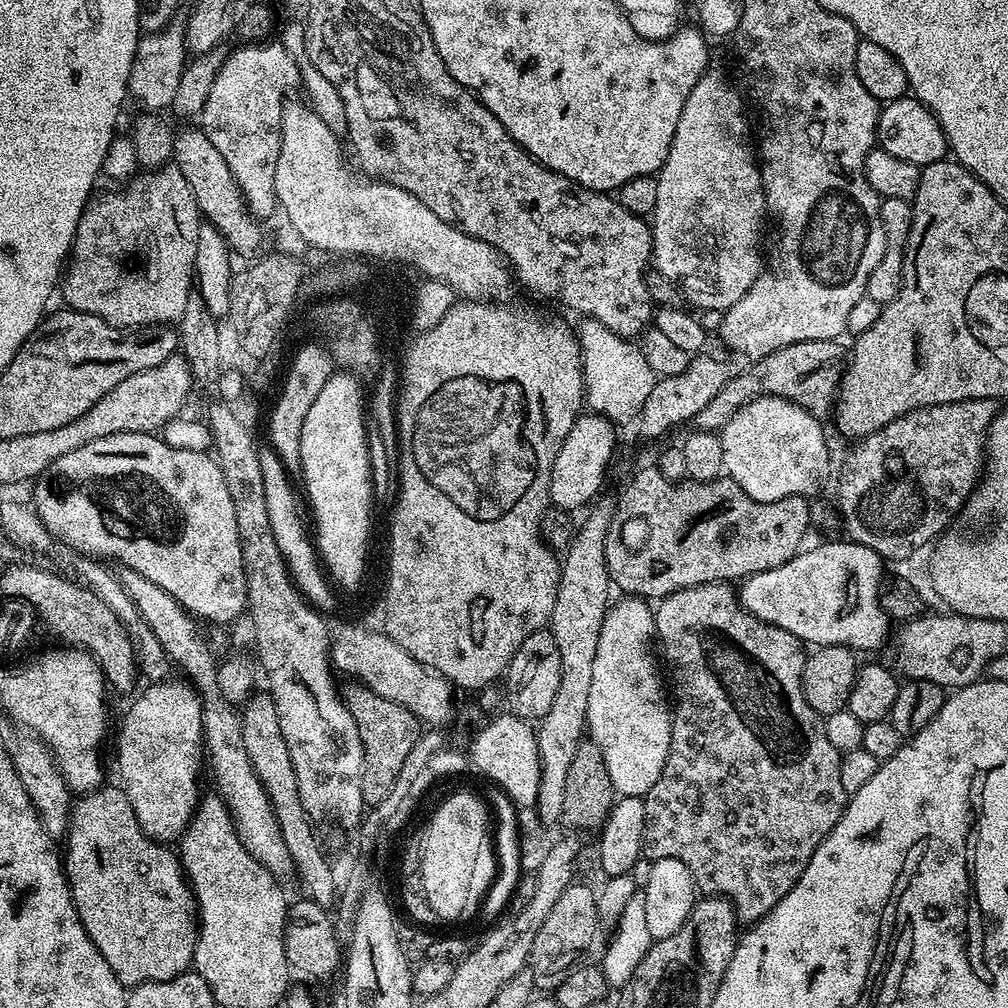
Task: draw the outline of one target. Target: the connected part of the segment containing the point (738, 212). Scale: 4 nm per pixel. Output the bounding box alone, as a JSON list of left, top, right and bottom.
[650,66,766,314]

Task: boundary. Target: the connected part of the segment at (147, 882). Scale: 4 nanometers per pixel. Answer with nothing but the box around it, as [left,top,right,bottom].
[62,786,198,986]

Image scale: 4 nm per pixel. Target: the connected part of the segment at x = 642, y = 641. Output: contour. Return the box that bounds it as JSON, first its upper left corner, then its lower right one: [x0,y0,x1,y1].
[586,596,672,798]

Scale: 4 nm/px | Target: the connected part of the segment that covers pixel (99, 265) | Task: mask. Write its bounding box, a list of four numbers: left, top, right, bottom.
[62,162,202,330]

